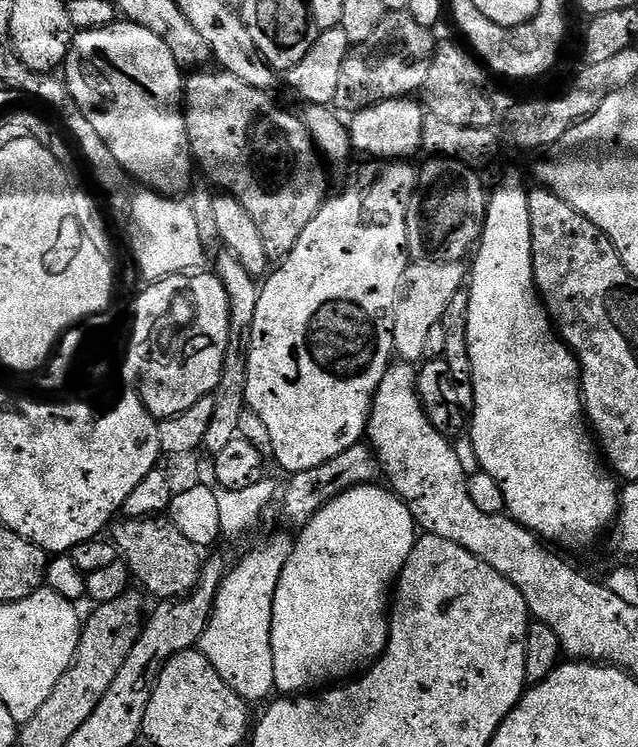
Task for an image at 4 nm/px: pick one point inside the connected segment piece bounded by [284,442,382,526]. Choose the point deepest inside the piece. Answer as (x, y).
(309, 490)

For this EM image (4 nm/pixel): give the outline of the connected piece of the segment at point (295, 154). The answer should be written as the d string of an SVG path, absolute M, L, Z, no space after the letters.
M196 70L187 77L182 101L188 149L192 151L193 161L199 171L201 168L205 172L208 184L246 206L246 212L254 218L262 240L266 242L268 257L286 257L290 250L294 250L298 238L302 238L302 230L310 226L314 214L318 214L329 195L325 161L303 119L297 113L295 116L290 109L283 108L269 89L252 86L250 82L223 70L204 71L208 70Z

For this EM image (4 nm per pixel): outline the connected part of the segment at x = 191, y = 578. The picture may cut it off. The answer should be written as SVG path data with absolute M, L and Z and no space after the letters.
M124 518L111 529L111 532L110 539L116 545L117 553L132 571L135 583L141 584L139 587L149 597L156 596L157 601L179 600L182 596L189 596L200 583L201 549L189 542L186 534L178 531L167 519L130 520Z

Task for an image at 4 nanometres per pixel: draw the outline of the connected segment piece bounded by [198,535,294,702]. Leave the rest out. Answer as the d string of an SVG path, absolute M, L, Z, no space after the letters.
M291 535L284 536L280 540L280 544L274 545L273 548L256 548L249 556L242 557L237 562L236 568L229 567L227 569L212 607L212 617L198 645L199 651L203 652L205 658L210 662L210 666L214 666L214 670L218 670L218 674L222 674L222 678L228 683L230 690L234 690L243 700L249 702L264 699L267 701L273 695L276 687L274 650L272 649L272 611L274 610L272 599L278 586L279 573L290 558L293 543Z

